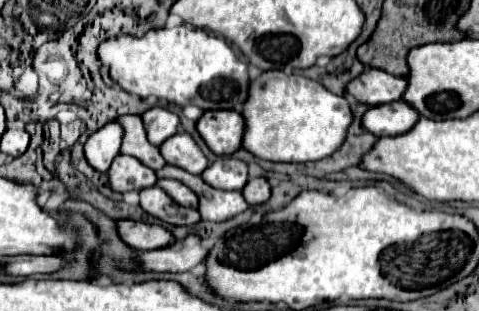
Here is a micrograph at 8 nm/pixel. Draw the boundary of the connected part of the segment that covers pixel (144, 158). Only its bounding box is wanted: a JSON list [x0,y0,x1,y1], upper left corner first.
[115,115,165,171]

